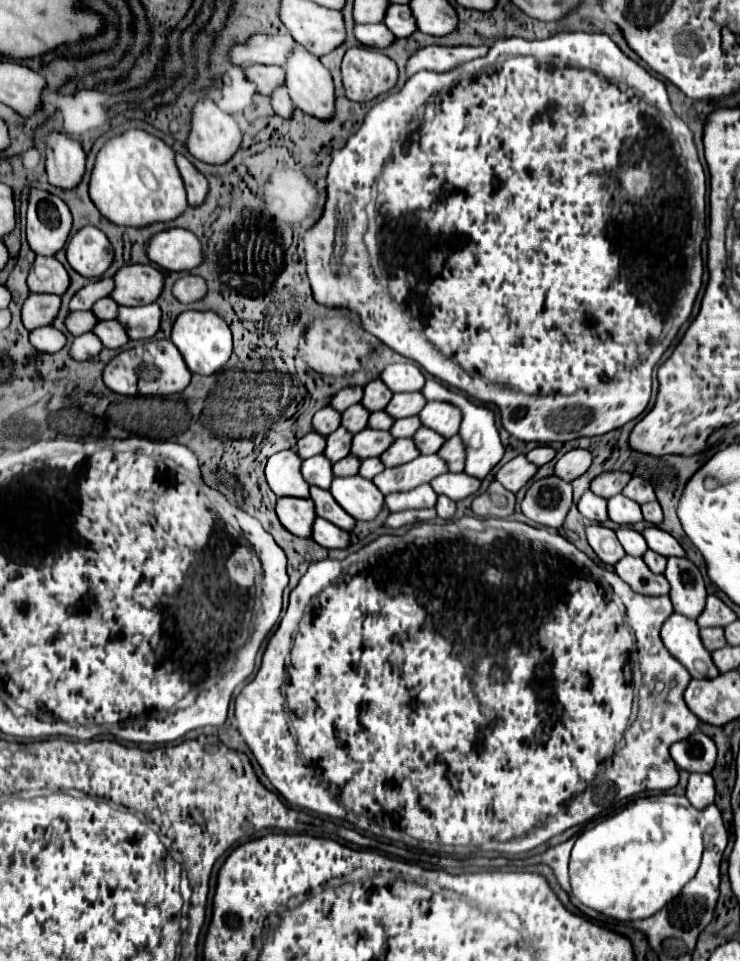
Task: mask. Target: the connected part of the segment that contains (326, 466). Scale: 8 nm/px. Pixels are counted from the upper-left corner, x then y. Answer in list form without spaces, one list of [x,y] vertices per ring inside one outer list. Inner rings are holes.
[[[321,454],[321,456],[315,456],[315,458],[307,458],[303,462],[303,478],[313,484],[313,486],[319,486],[323,490],[329,490],[331,482],[333,482],[333,464]]]

